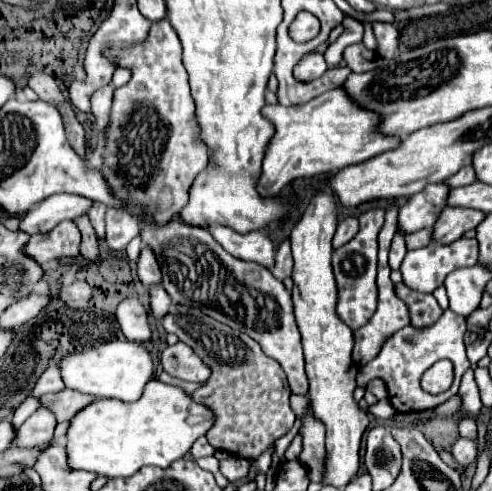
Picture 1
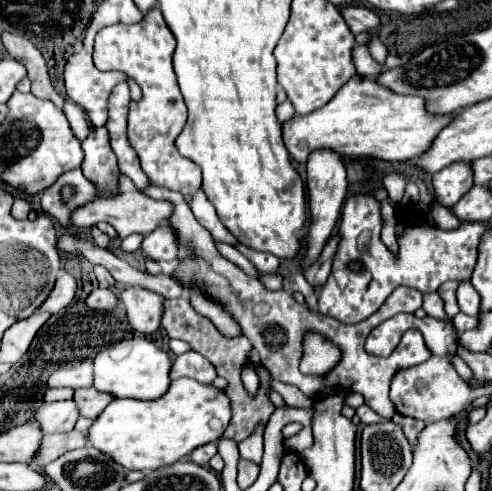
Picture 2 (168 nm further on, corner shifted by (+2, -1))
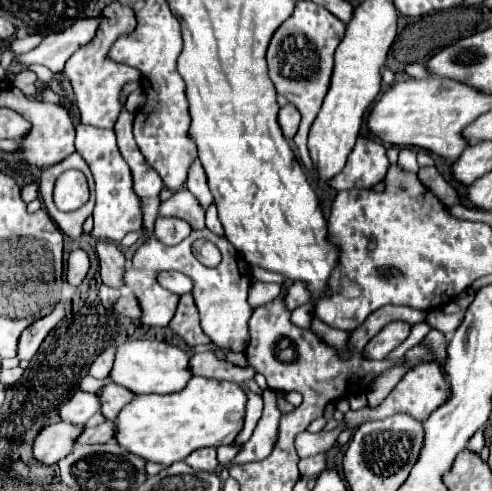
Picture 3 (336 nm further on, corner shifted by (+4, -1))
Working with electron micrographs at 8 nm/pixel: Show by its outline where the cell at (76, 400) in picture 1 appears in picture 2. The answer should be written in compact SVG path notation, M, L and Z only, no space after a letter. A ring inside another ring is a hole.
M87 387L87 389L77 389L73 399L79 405L79 411L83 417L95 419L107 407L107 403L111 403L115 397L103 391L95 391L95 387Z

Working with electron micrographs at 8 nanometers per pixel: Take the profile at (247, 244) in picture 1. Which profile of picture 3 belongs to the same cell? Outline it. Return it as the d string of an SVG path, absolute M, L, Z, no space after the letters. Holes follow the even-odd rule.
M199 159L193 163L193 167L189 169L189 179L187 179L187 189L195 195L195 199L199 201L199 205L203 209L207 209L213 203L213 195L209 193L207 187L207 179L205 179L205 171L199 163Z

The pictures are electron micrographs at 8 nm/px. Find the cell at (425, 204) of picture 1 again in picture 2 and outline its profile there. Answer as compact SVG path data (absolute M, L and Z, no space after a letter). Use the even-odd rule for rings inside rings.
M451 163L443 171L433 175L433 187L437 201L445 207L453 207L463 193L473 187L471 163Z

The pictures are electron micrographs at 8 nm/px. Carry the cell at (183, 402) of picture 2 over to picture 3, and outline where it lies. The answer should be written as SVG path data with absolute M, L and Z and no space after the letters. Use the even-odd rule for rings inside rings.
M191 377L183 391L133 397L115 419L115 441L129 453L167 467L183 461L195 449L233 443L243 427L245 401L247 395L237 383Z

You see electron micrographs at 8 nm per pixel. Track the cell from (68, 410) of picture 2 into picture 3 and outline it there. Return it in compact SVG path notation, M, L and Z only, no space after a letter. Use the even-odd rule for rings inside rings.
M77 391L71 399L67 399L59 407L61 421L67 421L71 425L85 425L91 415L97 413L97 395L95 393L81 393Z

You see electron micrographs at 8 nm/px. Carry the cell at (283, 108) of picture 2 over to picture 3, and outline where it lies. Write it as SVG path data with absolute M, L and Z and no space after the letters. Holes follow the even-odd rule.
M285 105L285 107L279 111L278 123L281 125L283 135L285 135L287 141L293 139L295 131L297 131L297 127L299 127L299 119L301 119L301 115L299 115L299 111L297 111L293 105Z

